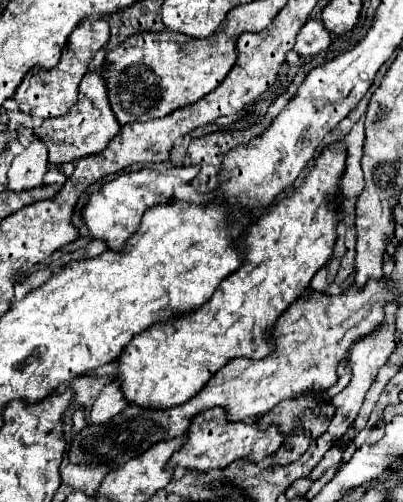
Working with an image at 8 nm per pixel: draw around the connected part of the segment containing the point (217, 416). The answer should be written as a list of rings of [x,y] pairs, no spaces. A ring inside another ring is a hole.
[[[212,408],[202,414],[198,414],[188,432],[188,442],[174,452],[170,458],[170,466],[184,466],[188,470],[212,470],[212,468],[226,468],[228,464],[240,460],[240,458],[252,458],[258,462],[264,462],[266,456],[274,454],[284,442],[284,436],[280,434],[280,428],[276,424],[270,424],[266,430],[262,430],[258,424],[244,424],[244,422],[232,422],[228,420],[228,414],[224,408]]]

